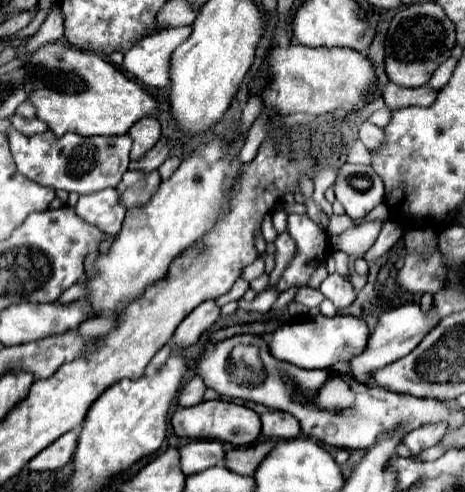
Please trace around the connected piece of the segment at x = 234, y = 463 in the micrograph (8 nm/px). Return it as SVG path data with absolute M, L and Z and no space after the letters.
M260 441L256 445L248 447L238 447L226 451L226 469L238 473L238 475L252 475L254 469L258 467L260 459L274 447L274 441Z

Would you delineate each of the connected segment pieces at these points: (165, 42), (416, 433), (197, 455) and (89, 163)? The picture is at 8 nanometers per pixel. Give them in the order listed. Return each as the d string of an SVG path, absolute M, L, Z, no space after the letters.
M168 27L144 37L124 55L124 69L148 87L168 87L168 57L192 33L192 27Z
M422 425L420 429L414 429L412 433L408 433L404 437L404 445L416 457L422 449L434 447L442 439L442 435L446 433L446 429L448 429L446 425Z
M190 441L178 449L180 469L190 475L214 465L224 465L224 447L220 441Z
M16 129L8 131L12 157L16 161L16 167L20 173L24 173L28 179L54 187L64 191L76 191L80 195L94 193L106 187L116 187L122 179L122 175L128 171L128 153L132 147L132 141L128 135L120 137L82 137L76 133L64 133L62 137L56 137L52 131L24 137Z

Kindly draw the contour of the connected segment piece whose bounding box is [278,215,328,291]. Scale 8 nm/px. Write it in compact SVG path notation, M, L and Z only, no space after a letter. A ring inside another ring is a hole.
M288 215L288 233L296 241L298 251L292 259L292 265L278 281L280 291L306 283L316 265L328 259L328 237L308 215Z

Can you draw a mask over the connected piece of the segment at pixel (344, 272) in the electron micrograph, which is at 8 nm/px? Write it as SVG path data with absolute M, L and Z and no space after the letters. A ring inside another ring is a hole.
M337 251L334 255L336 272L343 277L347 277L350 274L349 270L349 258L346 253L342 251Z

